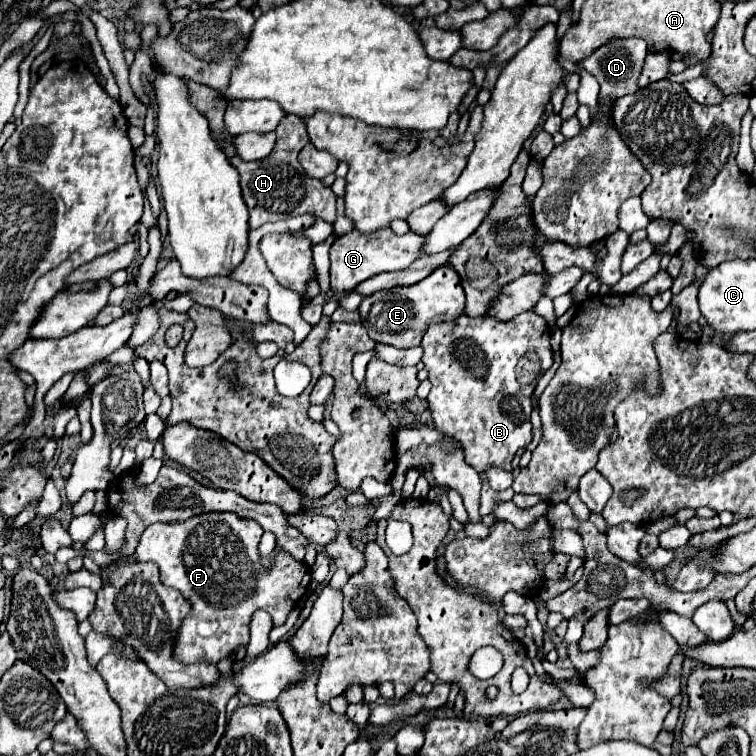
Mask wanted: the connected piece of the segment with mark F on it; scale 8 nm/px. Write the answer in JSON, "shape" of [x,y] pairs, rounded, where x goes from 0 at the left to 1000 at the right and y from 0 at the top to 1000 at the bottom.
{"shape":[[[296,676],[265,679],[246,689],[204,692],[188,705],[177,737],[183,742],[204,742],[212,753],[212,769],[235,779],[254,800],[251,816],[241,824],[230,858],[233,872],[241,877],[288,877],[315,853],[331,848],[336,808],[352,806],[368,829],[405,784],[410,774],[410,753],[405,745],[394,745],[373,731],[357,758],[347,753],[341,731],[347,705],[349,702],[339,689]]]}

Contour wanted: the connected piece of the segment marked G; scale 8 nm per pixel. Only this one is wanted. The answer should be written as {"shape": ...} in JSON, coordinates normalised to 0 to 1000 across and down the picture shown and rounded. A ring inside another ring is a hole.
{"shape":[[[513,300],[492,306],[487,311],[468,303],[460,311],[444,313],[442,329],[437,329],[437,382],[444,388],[468,385],[468,380],[474,374],[484,372],[492,364],[537,356],[542,348],[548,348],[556,340],[553,329],[558,327],[558,319],[561,319],[561,311],[548,311],[548,308],[524,311]],[[489,319],[492,319],[492,324],[489,324]]]}

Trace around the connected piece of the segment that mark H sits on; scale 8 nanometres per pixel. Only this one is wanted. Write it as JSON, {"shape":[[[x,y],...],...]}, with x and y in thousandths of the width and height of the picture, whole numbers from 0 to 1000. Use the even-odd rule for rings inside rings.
{"shape":[[[378,152],[365,168],[365,192],[360,202],[344,213],[320,213],[317,208],[307,208],[304,216],[317,226],[317,245],[323,266],[331,276],[331,303],[341,303],[347,295],[381,290],[384,284],[415,282],[423,290],[442,295],[444,290],[444,258],[426,239],[405,231],[399,218],[394,216],[394,202],[399,194],[410,189],[405,176],[405,163],[397,155]]]}

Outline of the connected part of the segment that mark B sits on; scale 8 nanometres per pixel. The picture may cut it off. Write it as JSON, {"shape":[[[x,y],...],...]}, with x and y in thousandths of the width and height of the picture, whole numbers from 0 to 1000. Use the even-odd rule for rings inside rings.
{"shape":[[[704,411],[669,427],[608,417],[595,427],[569,430],[558,459],[558,480],[571,507],[566,538],[577,567],[611,583],[616,612],[632,626],[648,618],[677,623],[683,597],[704,583],[701,525],[712,501],[730,483],[725,427]]]}

